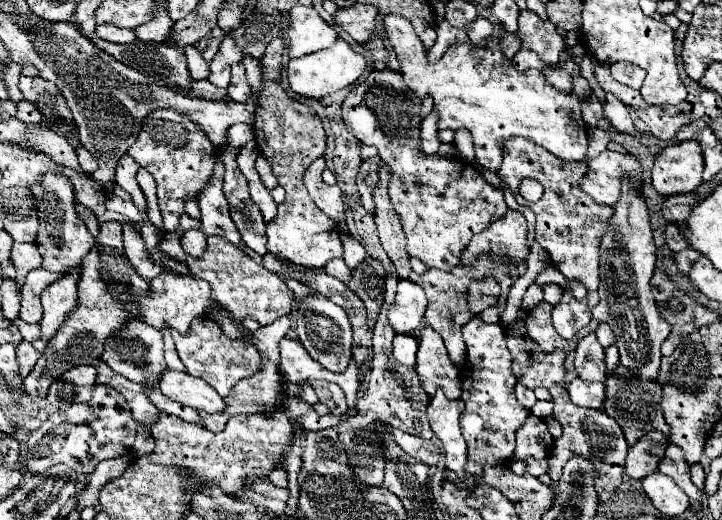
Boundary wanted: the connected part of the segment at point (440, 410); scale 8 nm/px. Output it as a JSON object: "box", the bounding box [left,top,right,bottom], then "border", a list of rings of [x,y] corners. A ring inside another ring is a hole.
{"box":[428,392,466,480],"border":[[[436,392],[428,404],[428,422],[436,438],[444,446],[446,470],[452,470],[462,480],[466,464],[466,442],[460,434],[460,414],[464,412],[462,400],[448,400],[444,392]]]}

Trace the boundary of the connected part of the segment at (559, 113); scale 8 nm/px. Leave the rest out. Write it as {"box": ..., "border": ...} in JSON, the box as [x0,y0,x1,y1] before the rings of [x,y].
{"box":[384,14,588,172],"border":[[[386,14],[384,30],[400,60],[404,84],[418,98],[430,96],[434,100],[438,130],[470,130],[476,160],[484,168],[492,172],[500,168],[502,144],[510,136],[524,136],[568,162],[586,160],[588,130],[582,120],[578,96],[574,92],[560,92],[550,86],[540,70],[514,70],[512,60],[500,50],[500,38],[504,36],[500,24],[494,24],[494,32],[486,44],[472,44],[470,40],[454,42],[436,64],[426,60],[426,48],[404,16]]]}

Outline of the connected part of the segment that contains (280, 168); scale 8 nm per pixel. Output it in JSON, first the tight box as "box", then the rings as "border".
{"box":[255,38,342,268],"border":[[[274,38],[266,46],[266,54],[260,58],[264,84],[255,111],[255,123],[262,123],[262,129],[255,130],[256,141],[259,147],[264,148],[264,156],[272,164],[278,184],[284,186],[286,191],[277,215],[266,225],[267,249],[271,253],[282,254],[292,264],[306,268],[324,268],[328,260],[342,258],[340,232],[336,230],[336,224],[312,202],[308,190],[302,184],[302,178],[312,160],[324,154],[326,134],[316,112],[310,106],[292,100],[280,86],[284,50],[286,48],[282,38]]]}

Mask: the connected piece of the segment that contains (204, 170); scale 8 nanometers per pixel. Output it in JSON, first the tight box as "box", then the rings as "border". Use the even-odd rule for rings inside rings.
{"box":[128,108,218,230],"border":[[[160,108],[152,110],[142,120],[142,130],[132,148],[128,148],[128,154],[146,168],[158,188],[158,206],[164,218],[164,230],[174,230],[178,226],[178,218],[184,212],[184,198],[186,196],[198,196],[198,192],[208,184],[211,179],[214,164],[218,154],[208,136],[196,128],[196,124],[182,112],[176,112],[174,108]]]}

